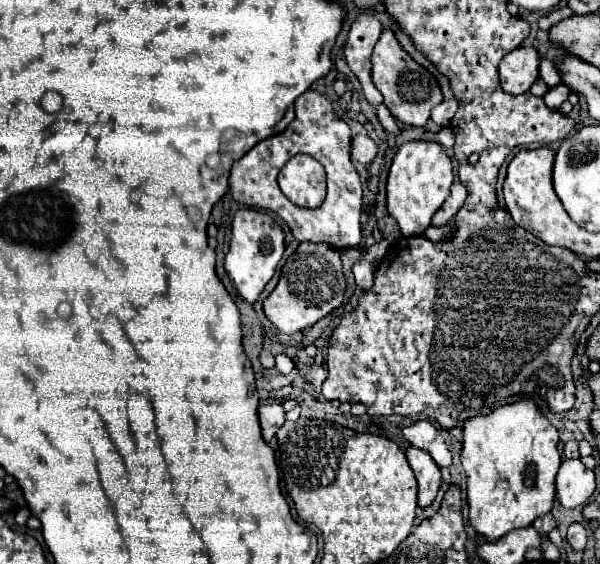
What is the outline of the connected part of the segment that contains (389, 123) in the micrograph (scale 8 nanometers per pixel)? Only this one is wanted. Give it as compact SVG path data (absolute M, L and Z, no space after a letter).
M381 105L377 111L379 111L379 113L377 113L377 119L379 119L379 123L383 125L383 129L385 129L385 131L389 131L389 133L393 133L395 137L397 137L397 135L401 135L401 129L397 127L397 123L395 123L395 119L391 117L389 109L387 109L385 105Z

